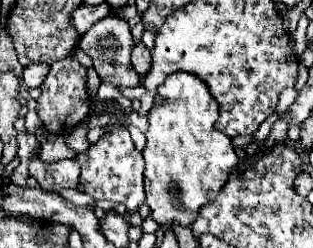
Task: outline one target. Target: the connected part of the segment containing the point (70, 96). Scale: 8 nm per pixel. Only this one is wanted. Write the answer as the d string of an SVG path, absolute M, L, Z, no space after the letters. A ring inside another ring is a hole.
M72 55L62 61L54 61L54 65L50 65L50 71L42 83L42 95L38 99L38 109L36 109L38 117L42 119L44 127L50 133L64 133L66 129L82 123L88 117L90 97L86 91L86 75L88 69L80 65Z

